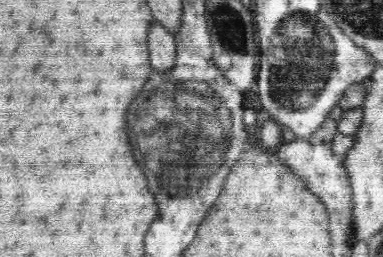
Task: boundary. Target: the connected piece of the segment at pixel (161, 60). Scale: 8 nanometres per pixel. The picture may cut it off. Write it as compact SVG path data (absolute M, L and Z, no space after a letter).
M154 19L151 25L151 35L149 35L149 53L151 53L151 67L155 70L168 70L174 65L174 55L176 53L176 45L174 36L169 35L168 31L159 25Z

